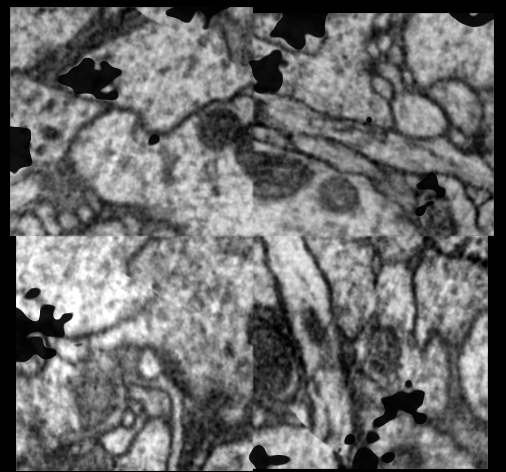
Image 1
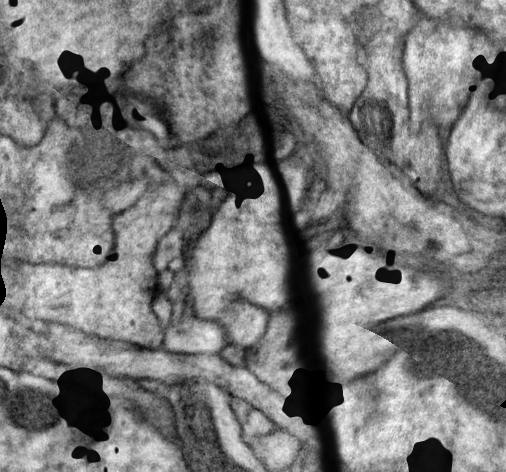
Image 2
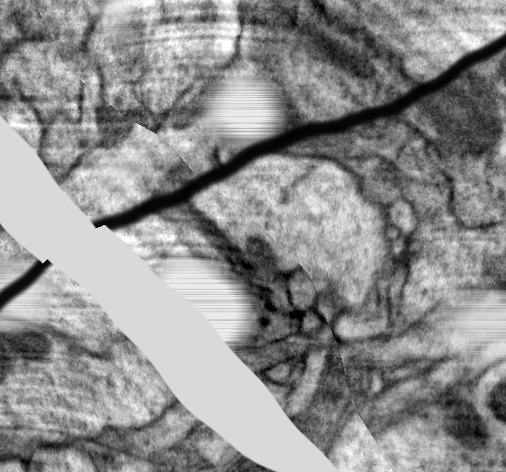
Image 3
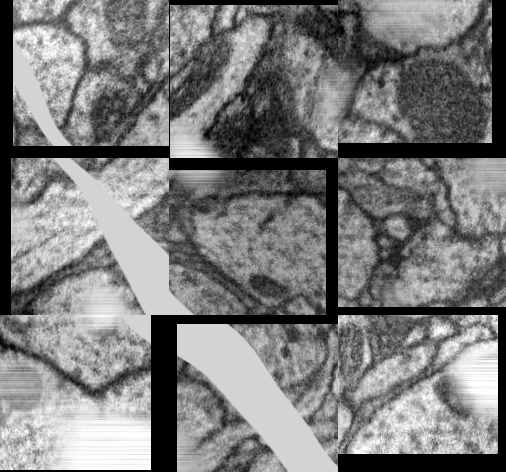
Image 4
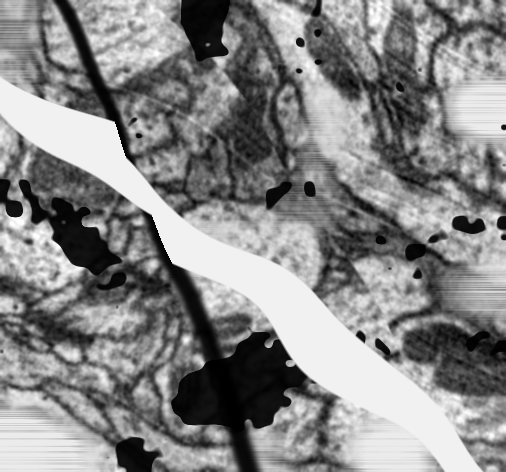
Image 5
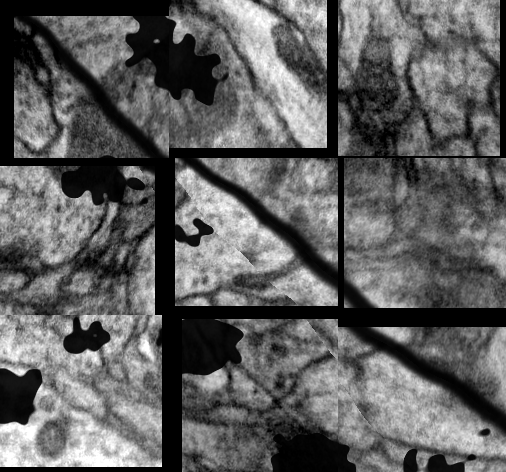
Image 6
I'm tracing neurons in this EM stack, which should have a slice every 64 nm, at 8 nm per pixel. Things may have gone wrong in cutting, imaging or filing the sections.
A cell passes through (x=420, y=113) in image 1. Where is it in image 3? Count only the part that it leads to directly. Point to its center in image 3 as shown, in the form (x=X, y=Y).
(x=352, y=328)

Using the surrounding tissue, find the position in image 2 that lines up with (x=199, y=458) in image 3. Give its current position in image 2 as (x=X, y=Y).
(x=289, y=467)

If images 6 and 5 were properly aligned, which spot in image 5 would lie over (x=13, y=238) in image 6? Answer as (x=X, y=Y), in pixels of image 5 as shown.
(x=6, y=268)

